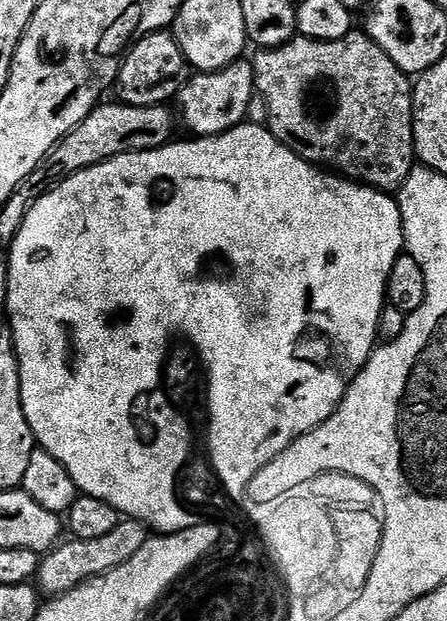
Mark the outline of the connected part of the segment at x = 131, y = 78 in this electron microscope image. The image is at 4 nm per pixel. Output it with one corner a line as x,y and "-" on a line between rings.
170,32
146,33
128,48
119,67
118,100
124,105
150,107
178,98
189,76
189,66
179,44

